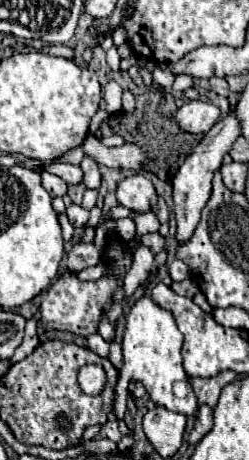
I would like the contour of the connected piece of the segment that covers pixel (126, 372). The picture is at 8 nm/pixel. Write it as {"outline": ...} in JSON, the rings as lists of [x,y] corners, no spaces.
{"outline":[[[143,296],[135,302],[135,306],[129,310],[125,318],[125,336],[123,336],[123,368],[119,373],[115,387],[115,416],[122,435],[130,435],[133,432],[124,421],[126,407],[126,385],[127,378],[141,382],[151,396],[151,400],[157,406],[169,408],[171,412],[181,412],[185,416],[197,416],[197,398],[193,394],[193,388],[189,384],[189,376],[183,370],[183,334],[179,332],[173,316],[169,310],[163,310],[153,304],[149,296]]]}

